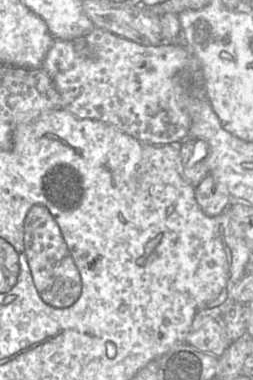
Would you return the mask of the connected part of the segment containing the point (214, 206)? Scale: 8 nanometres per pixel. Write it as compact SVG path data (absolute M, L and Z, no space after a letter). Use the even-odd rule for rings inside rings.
M210 174L195 187L195 198L202 212L209 217L222 214L232 200L225 187L219 185Z

